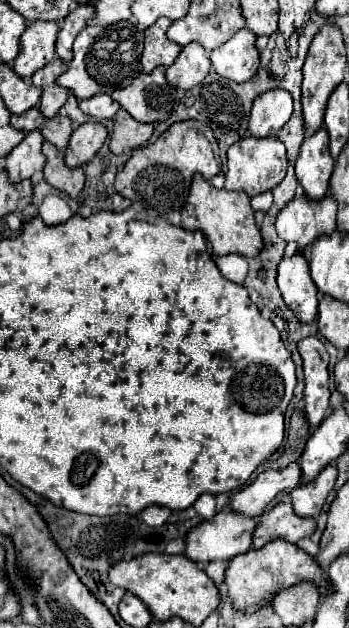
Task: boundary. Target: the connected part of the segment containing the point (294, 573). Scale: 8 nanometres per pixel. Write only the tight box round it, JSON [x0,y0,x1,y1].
[225,540,329,612]

